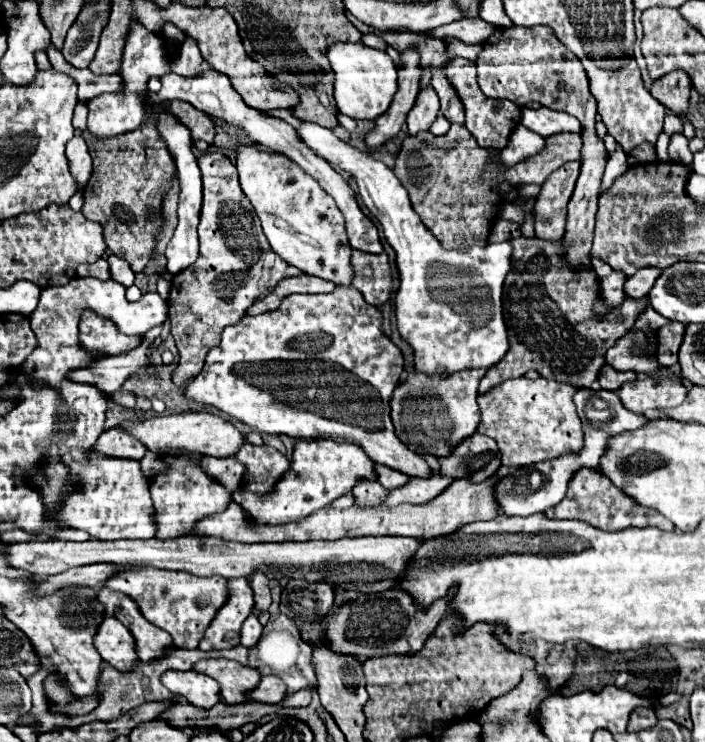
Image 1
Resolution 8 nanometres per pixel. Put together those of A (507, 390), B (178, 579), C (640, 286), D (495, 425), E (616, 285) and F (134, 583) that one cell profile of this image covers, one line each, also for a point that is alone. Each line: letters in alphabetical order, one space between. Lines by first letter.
A D
B F
C
E

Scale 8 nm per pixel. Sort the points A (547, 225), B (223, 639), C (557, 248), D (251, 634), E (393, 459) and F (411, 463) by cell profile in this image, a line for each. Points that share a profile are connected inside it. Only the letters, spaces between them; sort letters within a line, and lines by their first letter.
A
B
C
D
E F

